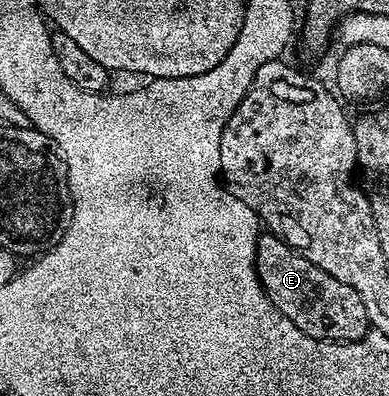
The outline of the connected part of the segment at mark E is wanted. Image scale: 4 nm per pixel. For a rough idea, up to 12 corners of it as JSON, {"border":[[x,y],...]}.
{"border":[[258,236],[273,307],[312,340],[370,331],[351,286],[280,236]]}

